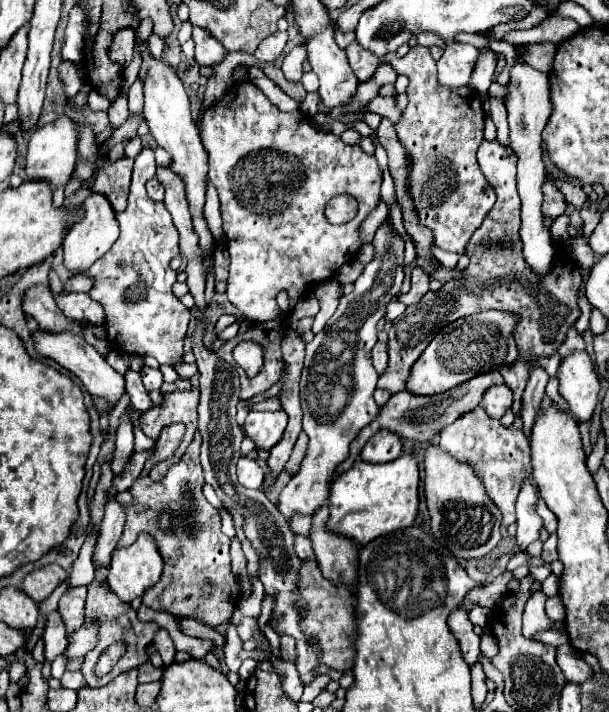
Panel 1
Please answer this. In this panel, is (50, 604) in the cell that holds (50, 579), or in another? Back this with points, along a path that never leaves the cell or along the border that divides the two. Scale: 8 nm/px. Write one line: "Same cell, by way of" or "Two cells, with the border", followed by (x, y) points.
Two cells, with the border (40, 605), (46, 599), (48, 599), (48, 597), (50, 597), (53, 591), (60, 584), (66, 581), (67, 577)

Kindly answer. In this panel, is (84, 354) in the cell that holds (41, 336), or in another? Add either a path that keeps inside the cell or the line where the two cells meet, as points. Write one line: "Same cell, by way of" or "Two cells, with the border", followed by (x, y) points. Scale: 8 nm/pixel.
Same cell, by way of (62, 346)

